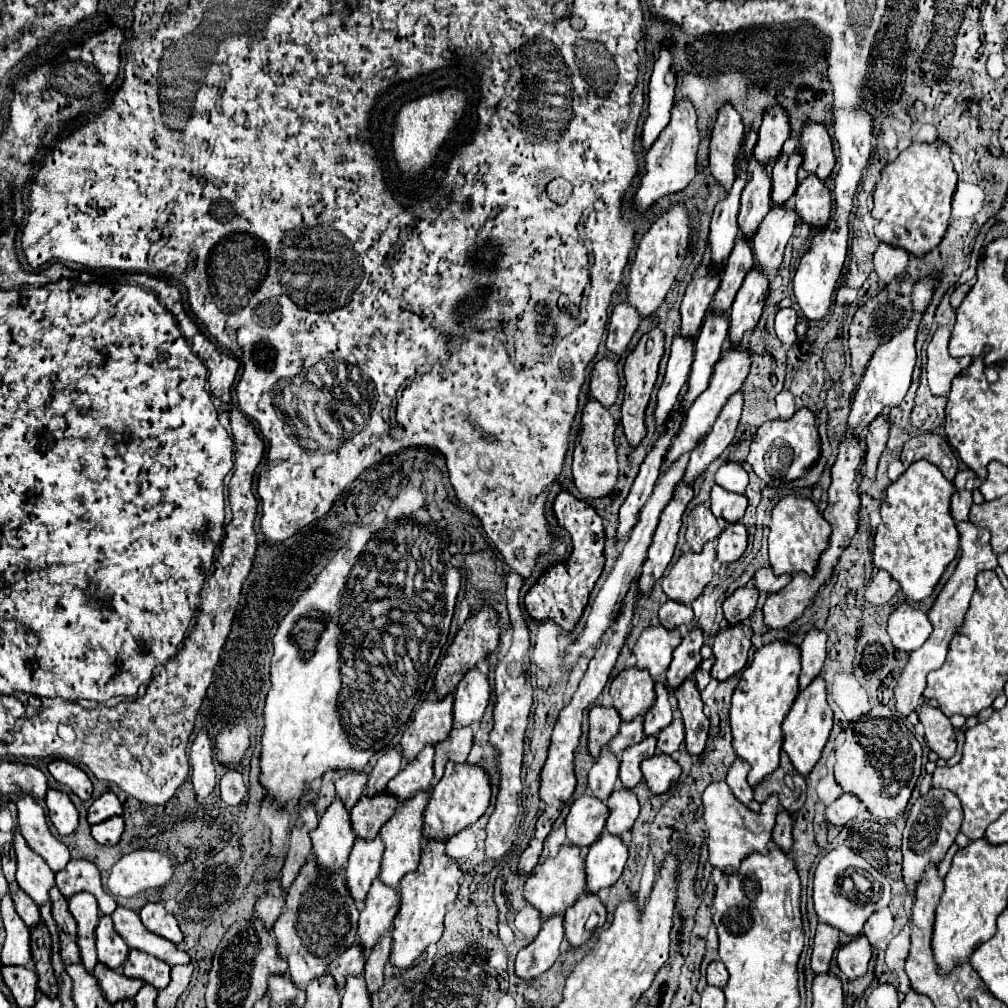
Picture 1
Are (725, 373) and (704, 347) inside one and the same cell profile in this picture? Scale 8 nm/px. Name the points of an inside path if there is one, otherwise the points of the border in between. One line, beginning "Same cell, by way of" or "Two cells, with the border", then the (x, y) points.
Two cells, with the border (682, 415), (687, 414), (688, 409), (692, 406), (692, 403), (695, 403), (698, 395), (708, 390), (716, 363), (719, 363), (723, 350), (727, 346)

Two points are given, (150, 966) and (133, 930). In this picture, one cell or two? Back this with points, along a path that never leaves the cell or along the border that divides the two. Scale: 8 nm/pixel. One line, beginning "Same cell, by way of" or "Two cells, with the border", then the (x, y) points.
Two cells, with the border (131, 950), (135, 949), (138, 951), (143, 951), (148, 955), (157, 957), (158, 959), (164, 961), (164, 963), (170, 965), (171, 968)

